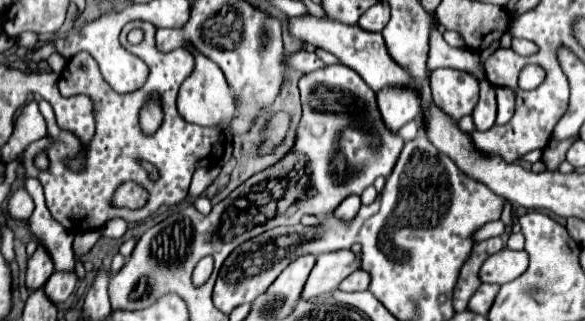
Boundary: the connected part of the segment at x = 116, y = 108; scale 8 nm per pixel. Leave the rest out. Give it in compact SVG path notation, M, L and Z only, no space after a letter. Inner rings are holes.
M128 22L122 32L120 32L120 44L128 52L136 54L150 66L150 78L144 84L144 88L130 92L130 94L118 94L112 88L108 88L106 80L100 74L100 68L96 60L88 52L78 52L74 58L70 58L68 66L60 74L58 88L62 96L74 96L74 94L88 94L94 96L96 104L96 134L90 140L88 146L74 142L73 133L60 129L56 123L52 106L46 100L40 100L40 112L48 124L48 138L36 140L26 146L22 152L22 164L24 164L24 176L26 178L36 178L40 180L44 194L46 194L46 204L50 214L62 222L72 234L82 234L86 230L98 230L106 222L114 218L122 218L128 224L130 222L144 222L150 218L160 206L174 206L180 204L188 196L188 186L192 180L192 174L200 166L212 166L216 164L216 148L222 142L222 152L224 152L224 140L220 138L222 130L220 128L206 128L206 126L196 126L188 124L184 118L180 118L176 110L176 94L180 84L184 82L192 70L194 70L194 54L188 50L174 50L174 52L160 52L156 48L155 33L157 28L150 22ZM134 28L140 28L144 32L144 40L136 46L126 42L126 34ZM152 94L160 96L160 106L164 112L160 128L146 136L140 128L140 110L148 102ZM45 151L49 159L48 170L38 170L34 166L34 156L38 152ZM80 152L86 152L84 160L84 170L78 172L70 171L64 164L65 159L75 157ZM138 158L148 160L152 166L158 170L158 178L152 180L144 168L136 164ZM134 180L150 192L150 200L142 210L114 210L110 206L110 198L114 190L122 184Z

